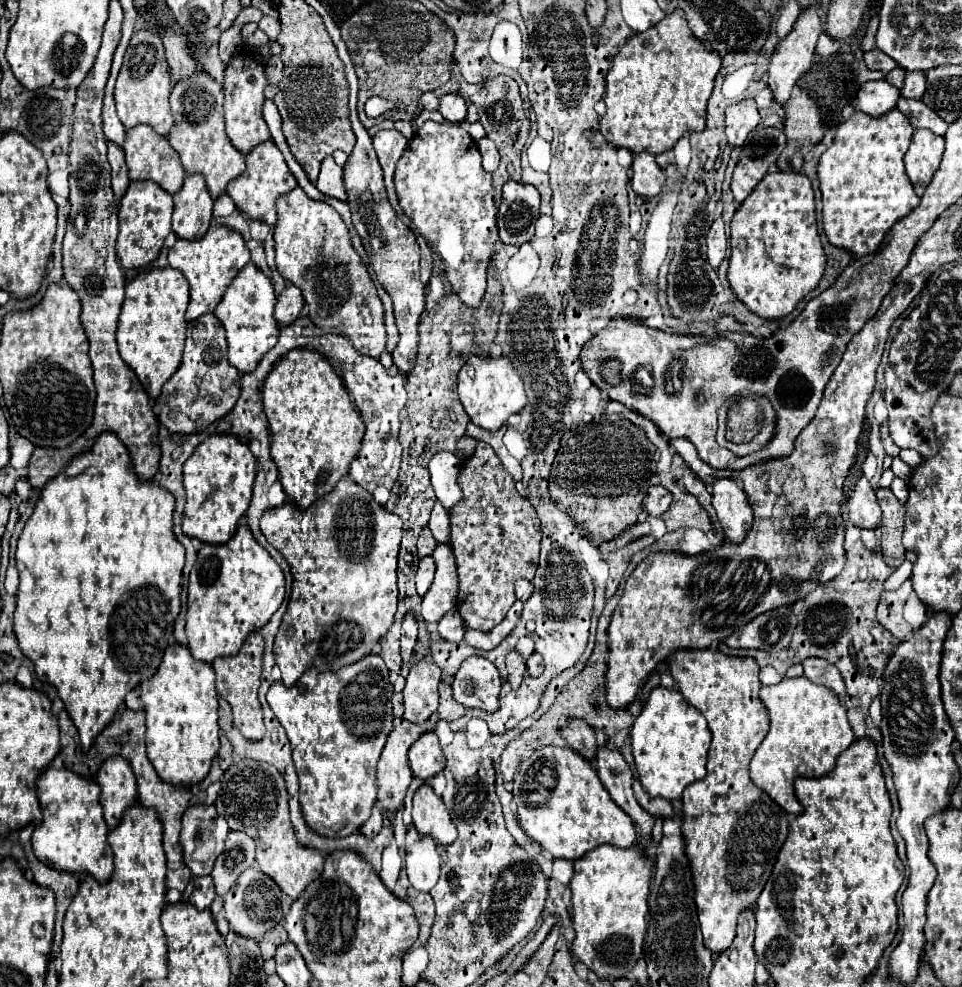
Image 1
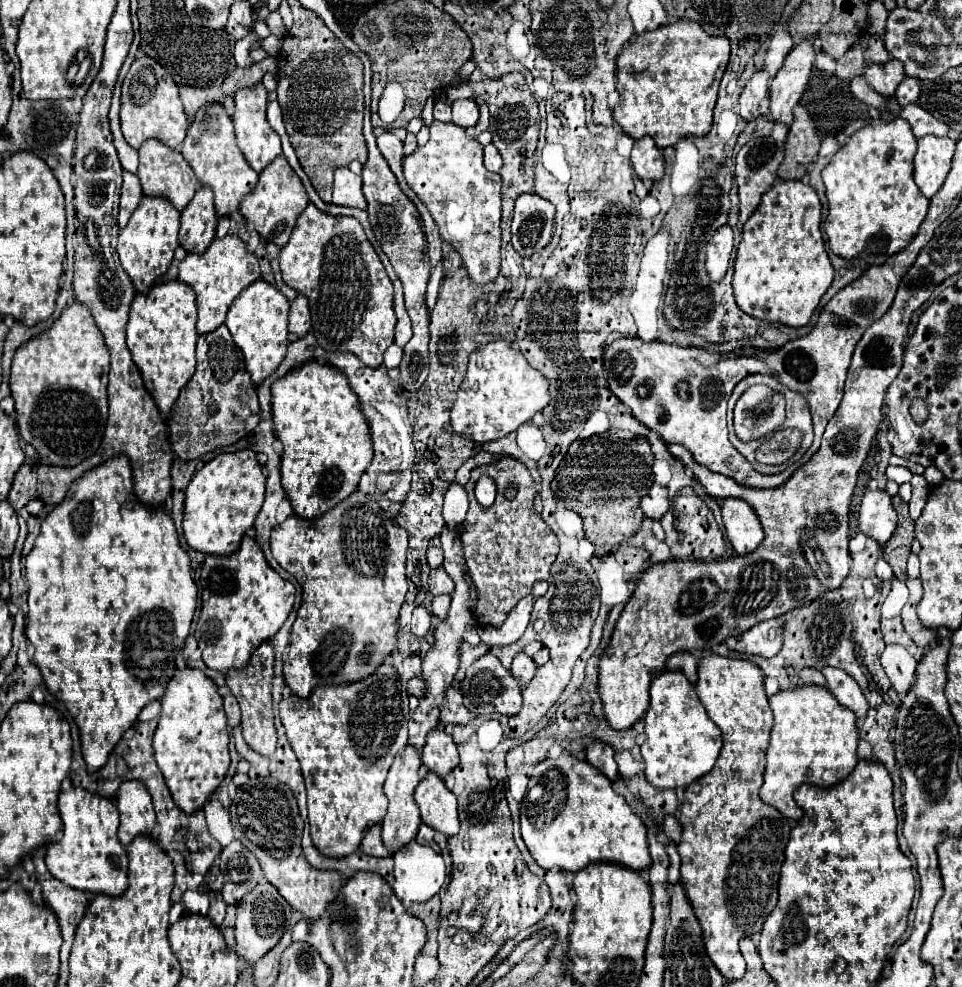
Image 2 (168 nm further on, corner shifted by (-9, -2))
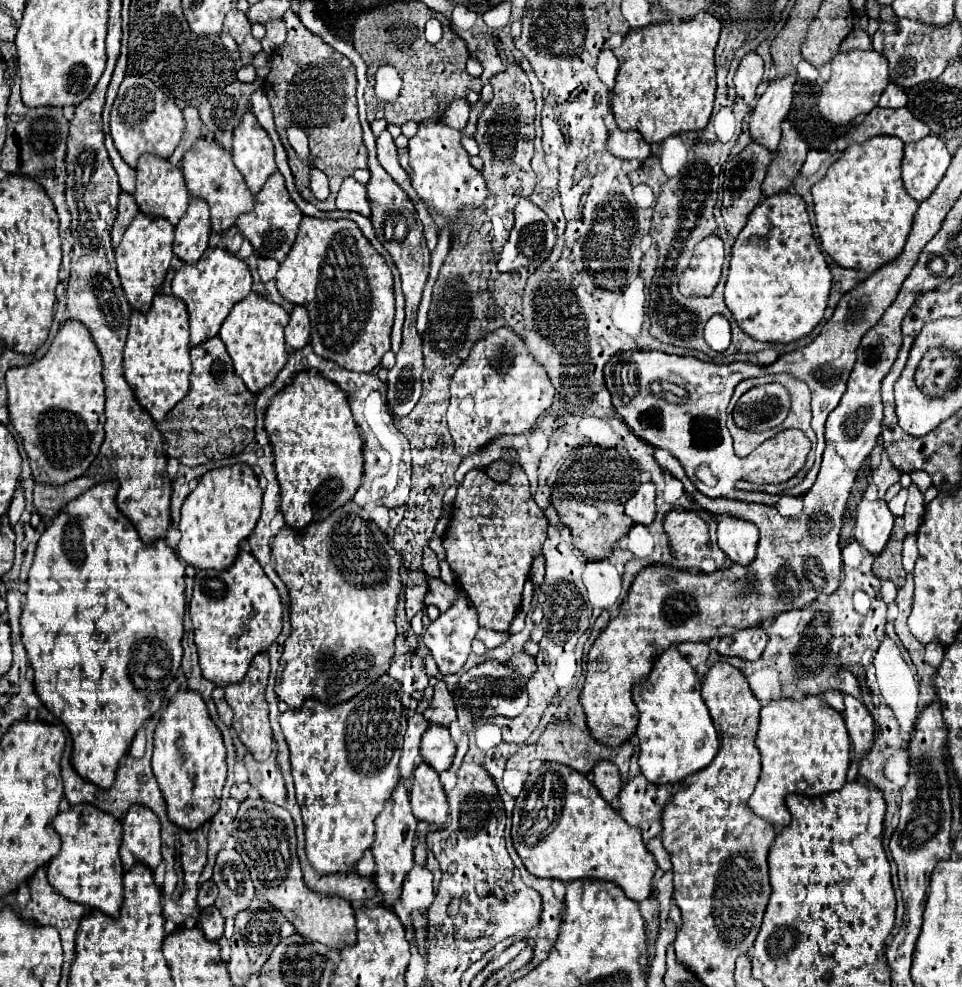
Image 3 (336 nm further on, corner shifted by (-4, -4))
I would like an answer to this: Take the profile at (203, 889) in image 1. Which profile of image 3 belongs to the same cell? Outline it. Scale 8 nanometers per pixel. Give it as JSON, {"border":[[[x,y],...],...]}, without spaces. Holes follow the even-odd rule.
{"border":[[[214,905],[200,913],[198,925],[210,941],[218,941],[224,935],[224,917],[220,915],[220,911]]]}

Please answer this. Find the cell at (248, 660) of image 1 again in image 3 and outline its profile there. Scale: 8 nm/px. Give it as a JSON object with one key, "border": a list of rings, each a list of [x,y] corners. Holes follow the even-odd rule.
{"border":[[[260,653],[252,659],[252,669],[248,669],[244,681],[238,681],[236,685],[224,685],[226,701],[234,709],[234,723],[232,727],[236,729],[240,741],[248,747],[248,751],[254,755],[256,761],[266,761],[272,753],[272,729],[268,723],[268,703],[264,699],[264,689],[270,673],[270,663],[268,655]]]}

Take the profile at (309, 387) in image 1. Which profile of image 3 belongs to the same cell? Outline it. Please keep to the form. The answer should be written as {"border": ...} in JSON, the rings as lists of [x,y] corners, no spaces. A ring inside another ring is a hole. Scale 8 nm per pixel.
{"border":[[[302,371],[296,379],[286,385],[280,393],[270,399],[266,409],[266,431],[274,451],[274,467],[278,475],[278,483],[282,489],[282,505],[286,525],[292,529],[304,529],[314,521],[322,521],[334,509],[342,507],[350,501],[360,487],[362,481],[362,439],[358,433],[358,425],[350,413],[350,403],[346,393],[326,377],[316,371]]]}

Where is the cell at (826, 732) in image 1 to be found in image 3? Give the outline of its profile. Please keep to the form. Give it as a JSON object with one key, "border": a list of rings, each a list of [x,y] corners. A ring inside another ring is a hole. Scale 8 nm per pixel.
{"border":[[[806,695],[802,701],[782,697],[762,707],[756,745],[762,755],[762,773],[748,805],[772,825],[790,823],[790,813],[784,803],[786,793],[798,793],[804,789],[808,797],[816,797],[838,791],[846,783],[850,737],[844,717],[816,695]]]}

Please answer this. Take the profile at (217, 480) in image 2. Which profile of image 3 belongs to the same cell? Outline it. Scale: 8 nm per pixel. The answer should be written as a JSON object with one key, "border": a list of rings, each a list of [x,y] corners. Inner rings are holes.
{"border":[[[240,463],[240,465],[228,465],[228,467],[218,467],[218,469],[208,471],[206,475],[200,477],[196,489],[184,499],[184,505],[180,509],[182,517],[180,517],[178,529],[182,533],[182,539],[176,551],[178,557],[198,569],[220,569],[222,571],[230,567],[240,551],[240,541],[246,539],[256,527],[256,521],[260,517],[260,507],[262,507],[262,489],[250,465]]]}

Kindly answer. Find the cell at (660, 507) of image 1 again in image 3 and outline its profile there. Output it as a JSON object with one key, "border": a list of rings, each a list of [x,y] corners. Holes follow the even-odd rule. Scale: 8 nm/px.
{"border":[[[642,483],[634,497],[626,503],[626,515],[634,519],[634,523],[650,525],[656,517],[654,503],[654,483]]]}

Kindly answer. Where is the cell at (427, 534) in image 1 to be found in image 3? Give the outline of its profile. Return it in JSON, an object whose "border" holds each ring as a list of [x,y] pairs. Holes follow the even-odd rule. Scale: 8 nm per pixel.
{"border":[[[426,545],[426,549],[424,549],[424,559],[422,559],[422,569],[426,571],[426,575],[430,575],[430,577],[438,577],[440,575],[440,569],[438,569],[438,557],[436,557],[436,553]]]}

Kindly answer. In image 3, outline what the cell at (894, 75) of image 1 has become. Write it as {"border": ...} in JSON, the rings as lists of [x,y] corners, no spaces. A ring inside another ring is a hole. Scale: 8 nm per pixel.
{"border":[[[874,49],[838,53],[832,59],[832,77],[822,87],[818,109],[832,123],[838,123],[838,125],[850,123],[856,115],[870,113],[874,107],[878,107],[878,99],[888,83],[890,83],[888,61],[884,61],[884,57]]]}

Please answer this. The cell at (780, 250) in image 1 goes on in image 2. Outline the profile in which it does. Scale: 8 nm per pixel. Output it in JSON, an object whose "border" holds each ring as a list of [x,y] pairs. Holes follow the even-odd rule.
{"border":[[[779,181],[763,195],[759,207],[743,225],[743,239],[735,259],[733,295],[743,313],[787,327],[809,323],[833,281],[833,265],[823,247],[819,225],[821,203],[811,185]]]}

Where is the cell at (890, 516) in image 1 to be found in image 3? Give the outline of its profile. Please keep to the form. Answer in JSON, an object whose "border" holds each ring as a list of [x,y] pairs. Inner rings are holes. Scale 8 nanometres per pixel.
{"border":[[[896,517],[892,537],[890,537],[888,545],[884,547],[884,551],[880,555],[876,555],[876,561],[874,561],[876,577],[890,579],[898,587],[904,587],[904,581],[906,581],[906,571],[902,567],[902,545],[904,545],[904,539],[906,539],[904,519]]]}

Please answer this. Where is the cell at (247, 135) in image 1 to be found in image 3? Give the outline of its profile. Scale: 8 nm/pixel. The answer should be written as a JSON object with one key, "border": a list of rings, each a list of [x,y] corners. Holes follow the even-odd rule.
{"border":[[[244,113],[240,125],[234,129],[232,157],[238,171],[244,175],[248,189],[256,195],[266,179],[276,171],[274,149],[268,133],[260,129],[260,123],[250,113]]]}

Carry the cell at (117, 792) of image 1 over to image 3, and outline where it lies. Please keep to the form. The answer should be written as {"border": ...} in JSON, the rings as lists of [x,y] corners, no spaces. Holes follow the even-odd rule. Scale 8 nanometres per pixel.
{"border":[[[130,805],[128,813],[122,817],[122,845],[120,857],[122,865],[128,871],[134,863],[144,863],[154,869],[160,855],[160,821],[156,813],[152,813],[144,805]]]}

